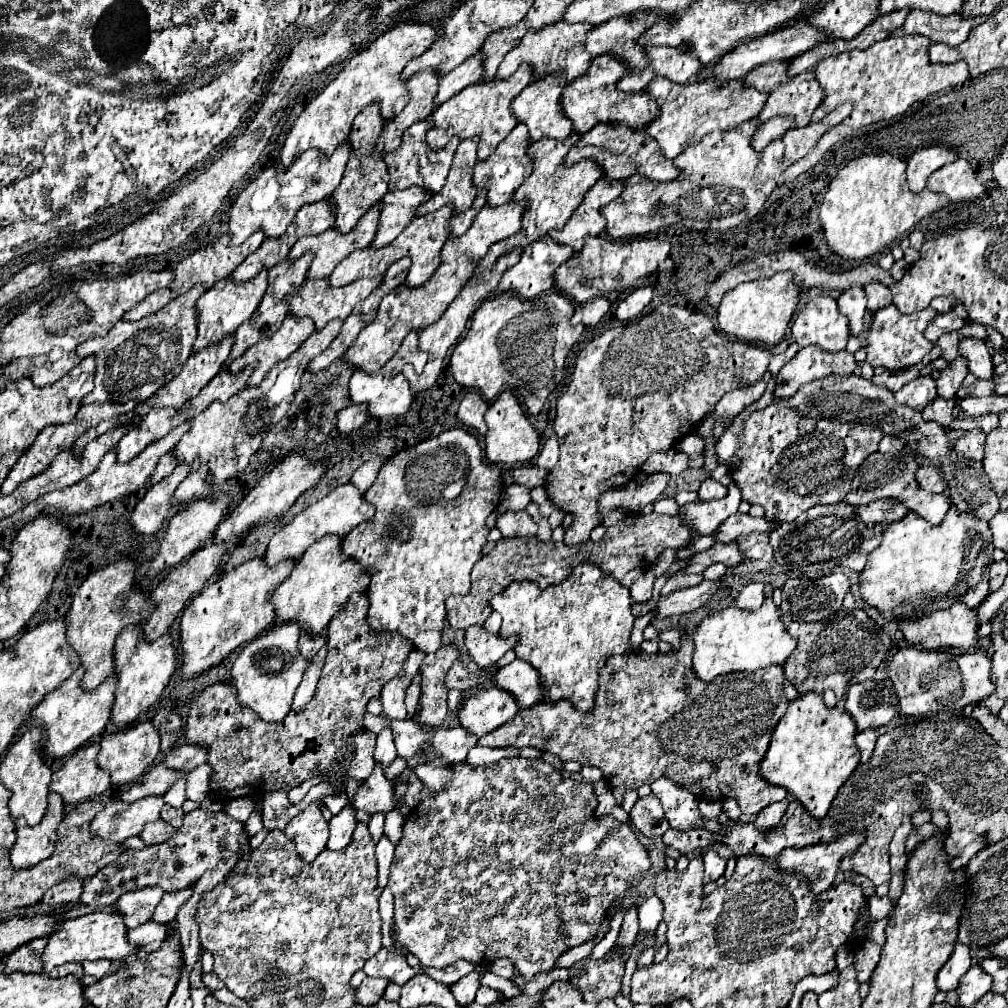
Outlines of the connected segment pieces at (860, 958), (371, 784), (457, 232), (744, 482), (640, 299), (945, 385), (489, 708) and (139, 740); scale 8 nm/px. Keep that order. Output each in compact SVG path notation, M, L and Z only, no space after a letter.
M865 940L857 950L855 950L855 970L859 974L859 982L869 982L877 962L879 962L879 956L881 956L881 946L871 942L871 940Z
M375 766L373 774L363 782L363 786L357 790L353 798L353 806L357 810L365 810L367 814L375 814L375 812L387 814L389 810L397 810L403 804L405 798L395 796L393 782L387 780L379 766Z
M479 190L479 194L477 194L477 198L473 200L471 208L469 208L467 212L455 214L455 216L451 218L451 222L449 222L449 238L457 238L457 236L461 236L463 232L467 232L467 228L469 228L471 222L473 222L473 218L475 218L475 216L479 214L479 210L485 206L485 198L487 198L485 190Z
M767 406L763 410L751 412L743 424L741 444L735 456L725 464L741 488L743 498L751 504L761 504L767 518L777 518L781 522L795 520L801 512L817 504L835 504L841 502L851 492L851 482L857 474L861 462L877 452L877 444L883 438L881 432L875 432L871 425L861 422L840 422L840 424L819 424L819 420L799 418L793 414L793 408L787 406Z
M645 286L645 288L639 288L635 290L633 294L629 294L617 308L615 316L619 320L629 320L629 318L635 318L653 298L653 288L651 286Z
M955 358L949 368L941 370L941 376L937 380L937 394L939 398L943 400L953 400L963 378L969 374L969 368L967 368L967 360L965 358Z
M489 688L463 704L459 710L459 720L467 732L481 738L483 734L507 724L517 712L519 702L515 702L513 694L501 688Z
M151 722L137 724L129 730L121 730L115 734L107 734L101 740L101 750L97 754L97 764L101 770L111 774L111 784L113 786L123 786L137 782L145 774L145 770L155 762L159 754L159 732Z

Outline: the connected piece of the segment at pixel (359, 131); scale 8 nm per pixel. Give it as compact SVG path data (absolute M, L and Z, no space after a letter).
M367 106L367 110L363 110L355 118L353 128L347 136L347 144L351 146L351 156L345 166L345 174L339 188L329 196L335 214L333 230L341 234L347 234L355 226L357 218L363 216L375 202L379 202L383 194L387 194L387 166L383 166L383 158L371 158L371 146L375 144L375 138L379 136L383 124L385 124L383 118L379 118L379 106Z

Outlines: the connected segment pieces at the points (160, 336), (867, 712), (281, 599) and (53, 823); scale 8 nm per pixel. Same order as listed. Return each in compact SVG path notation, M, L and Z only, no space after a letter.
M193 286L159 312L137 322L117 322L105 338L93 338L77 346L79 358L95 358L95 388L81 400L81 406L93 402L123 404L135 398L145 402L175 378L191 354L195 340L195 302L203 292L203 286Z
M879 680L853 684L847 692L845 710L855 720L859 732L867 728L877 730L889 724L891 718L895 716L895 704L891 702L891 692Z
M321 538L305 550L289 578L275 590L271 598L275 606L275 618L281 622L297 622L299 626L309 626L311 636L319 636L339 606L343 606L353 592L365 592L367 586L367 570L341 554L341 540Z
M49 794L49 806L43 820L37 826L25 826L25 822L15 822L17 842L11 848L13 868L33 868L43 858L51 854L57 842L57 826L63 818L63 800L57 794Z

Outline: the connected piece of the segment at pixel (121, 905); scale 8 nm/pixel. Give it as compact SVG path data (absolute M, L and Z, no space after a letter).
M145 886L135 892L127 892L117 900L117 908L123 914L127 928L137 928L153 918L155 906L159 904L163 890L159 886Z

